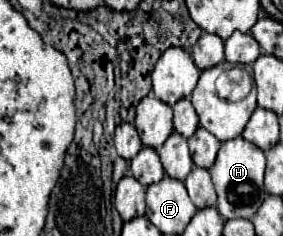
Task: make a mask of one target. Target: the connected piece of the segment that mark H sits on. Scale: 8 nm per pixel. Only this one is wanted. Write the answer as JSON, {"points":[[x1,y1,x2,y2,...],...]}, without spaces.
{"points":[[243,137,223,141,217,153,215,165,209,169,215,191,217,191,217,211,225,219,249,219,257,213,261,203,265,201,263,189,263,171,265,171,265,155,253,143,247,143]]}

